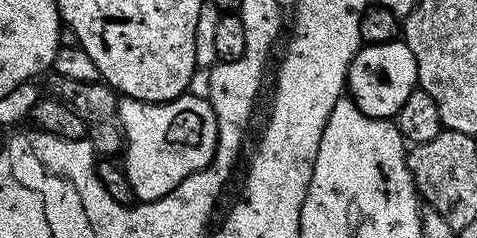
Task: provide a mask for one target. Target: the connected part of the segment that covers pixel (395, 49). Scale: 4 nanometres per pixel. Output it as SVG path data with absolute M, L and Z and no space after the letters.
M402 40L363 45L346 69L345 89L349 97L358 105L360 112L373 118L393 119L417 86L416 56L412 56Z

